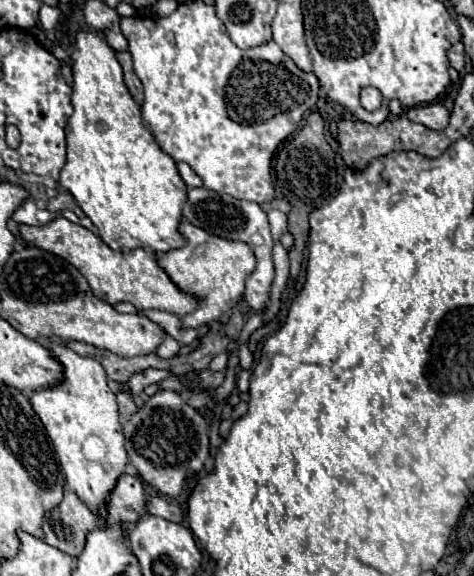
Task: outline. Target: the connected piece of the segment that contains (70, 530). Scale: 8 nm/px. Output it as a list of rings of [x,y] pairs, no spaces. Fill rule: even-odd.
[[[66,492],[60,506],[44,518],[44,542],[70,556],[80,556],[86,532],[96,526],[98,522],[94,522],[94,512],[76,494]]]

